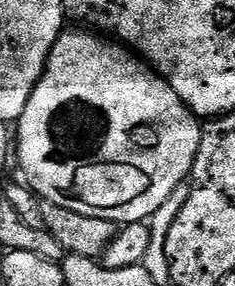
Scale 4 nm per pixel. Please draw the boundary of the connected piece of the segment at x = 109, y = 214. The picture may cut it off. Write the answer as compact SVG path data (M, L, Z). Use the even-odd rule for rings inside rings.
M70 31L59 35L50 50L44 73L36 84L31 96L28 97L23 115L17 119L18 139L16 135L16 151L18 147L18 163L26 174L25 182L40 200L52 201L52 205L60 205L72 213L84 213L84 217L100 217L104 221L115 225L127 223L141 223L149 220L149 215L154 215L174 195L178 186L185 184L190 178L190 171L194 168L196 153L200 149L200 137L203 124L199 116L186 108L184 101L176 97L176 93L163 81L161 75L143 61L137 54L131 53L125 46L115 45L97 34L85 35L82 31Z

